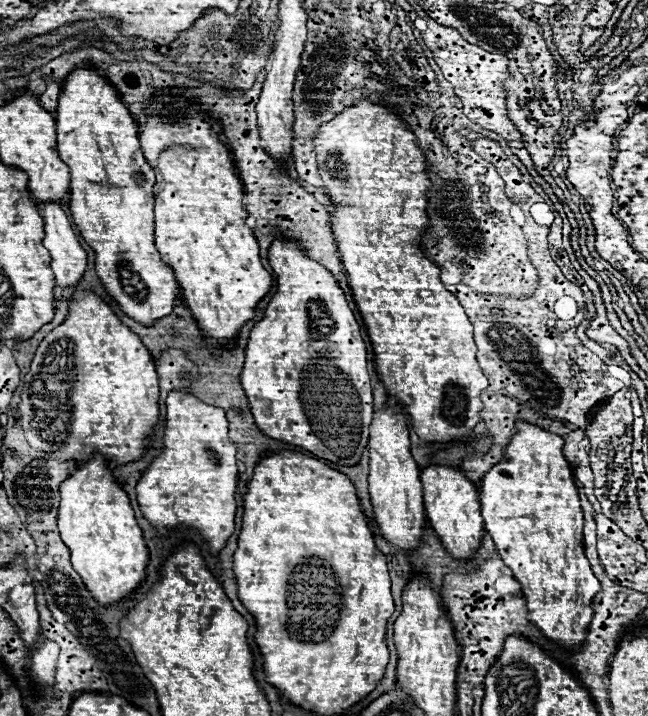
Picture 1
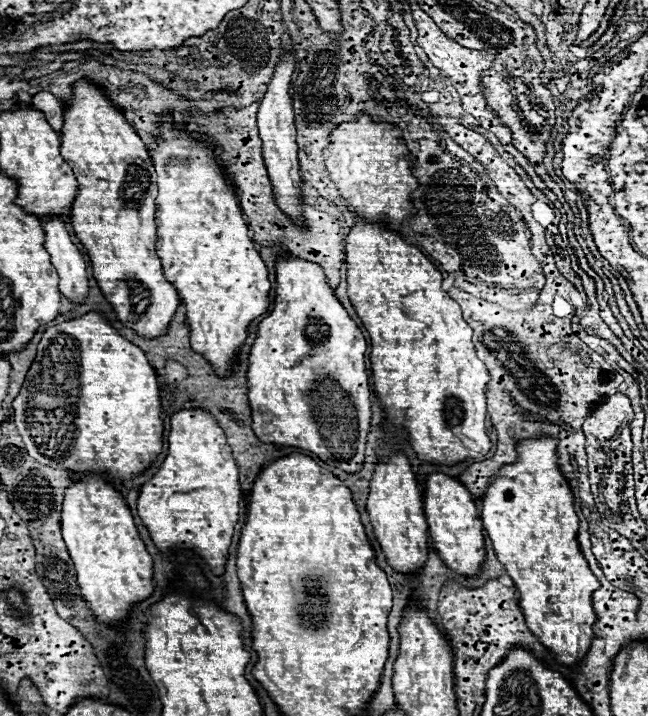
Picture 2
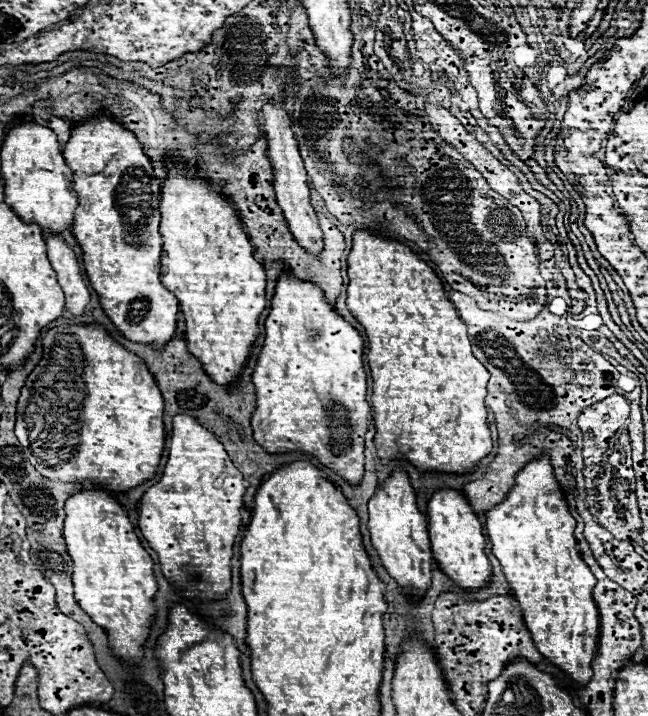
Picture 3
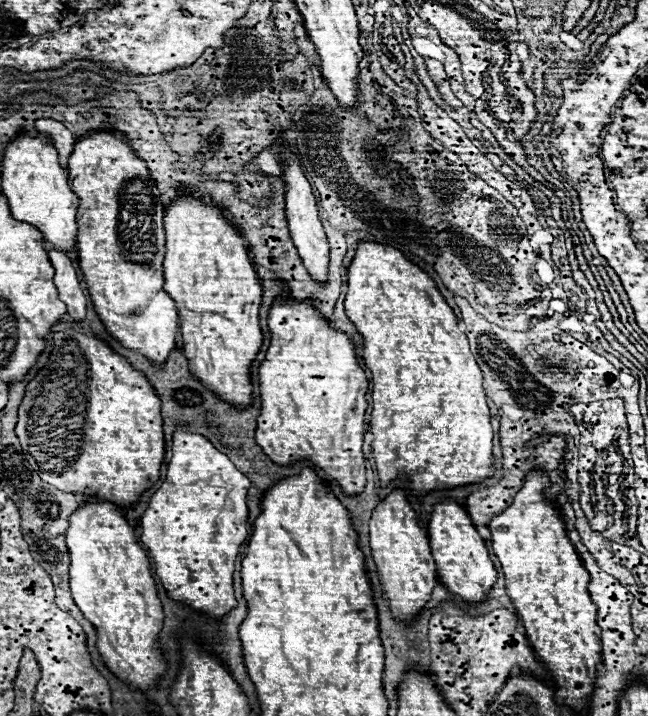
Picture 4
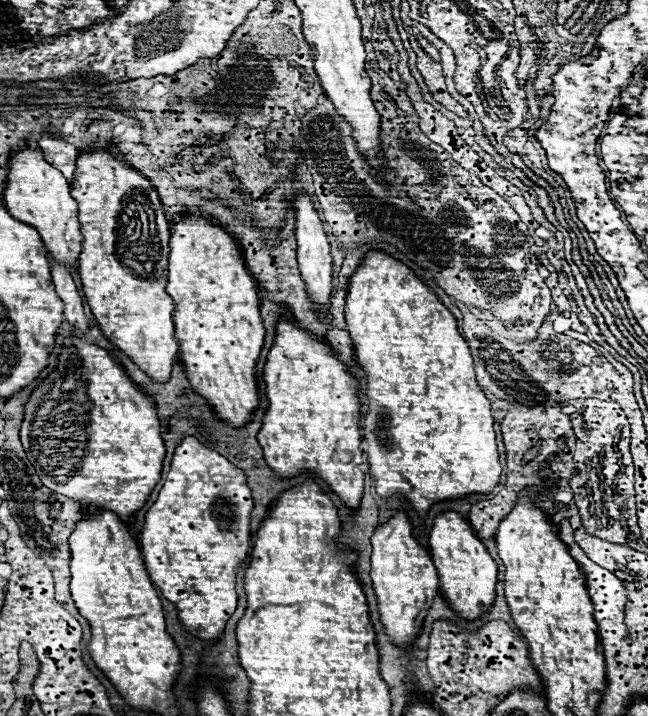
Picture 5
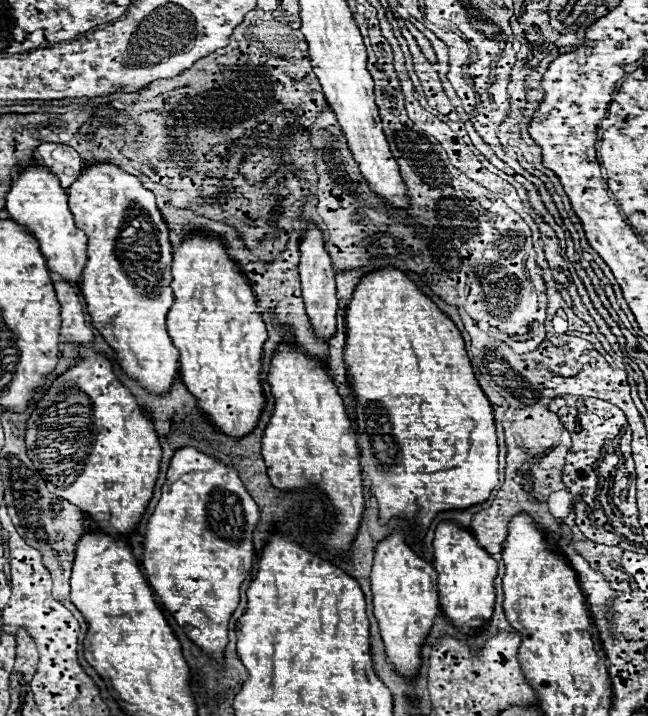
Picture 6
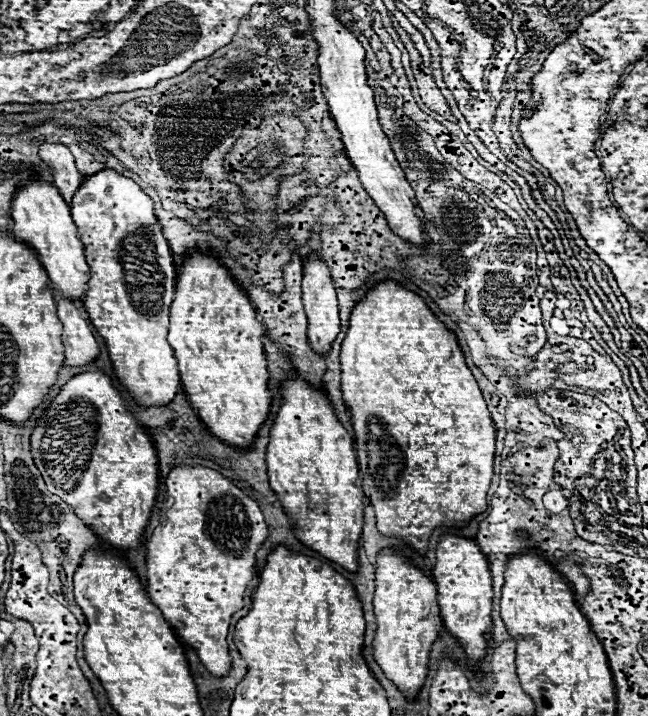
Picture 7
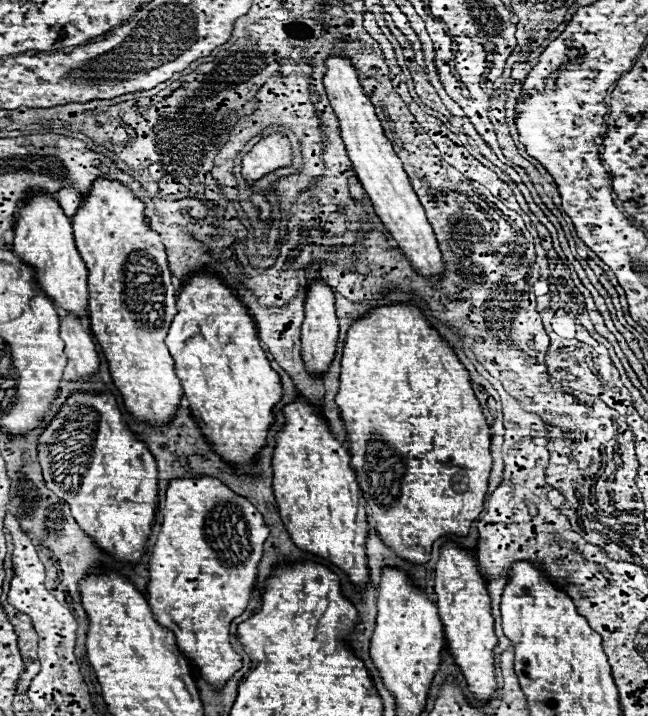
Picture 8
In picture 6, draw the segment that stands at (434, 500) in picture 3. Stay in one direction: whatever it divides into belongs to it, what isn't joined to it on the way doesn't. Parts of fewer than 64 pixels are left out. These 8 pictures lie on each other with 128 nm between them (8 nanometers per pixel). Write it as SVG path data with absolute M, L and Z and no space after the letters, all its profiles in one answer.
M440 522L434 532L434 568L438 572L440 608L466 634L476 634L488 624L494 610L494 578L498 562L476 542L476 538L454 522Z

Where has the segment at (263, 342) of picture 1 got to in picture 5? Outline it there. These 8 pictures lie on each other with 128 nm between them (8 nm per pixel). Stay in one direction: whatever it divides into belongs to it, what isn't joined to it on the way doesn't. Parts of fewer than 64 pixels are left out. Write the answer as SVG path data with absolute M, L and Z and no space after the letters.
M280 318L276 324L276 340L264 364L264 382L266 382L266 398L270 406L262 420L258 442L264 448L264 458L268 466L274 472L278 472L278 476L284 478L298 476L306 470L316 472L322 480L328 482L332 492L336 492L348 508L356 510L360 506L360 498L364 490L364 472L358 468L364 462L360 450L362 402L358 398L358 378L354 378L348 372L348 366L338 358L338 354L326 340L300 328L296 320Z

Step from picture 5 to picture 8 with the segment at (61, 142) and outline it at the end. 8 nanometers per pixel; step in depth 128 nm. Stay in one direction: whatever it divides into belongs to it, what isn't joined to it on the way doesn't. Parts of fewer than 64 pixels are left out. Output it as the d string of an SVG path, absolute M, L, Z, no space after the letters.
M70 186L60 188L54 196L56 196L56 200L60 202L60 206L64 208L66 216L72 216L72 214L76 212L76 208L80 206L80 200L82 200L82 196L80 196L74 188L70 188Z

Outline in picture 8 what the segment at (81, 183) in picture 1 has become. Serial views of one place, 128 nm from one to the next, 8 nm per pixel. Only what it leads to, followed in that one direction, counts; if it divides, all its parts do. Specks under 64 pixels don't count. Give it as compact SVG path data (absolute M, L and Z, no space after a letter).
M96 178L90 188L90 194L82 200L80 208L72 216L72 226L74 226L74 240L78 252L90 272L88 276L90 326L110 364L112 380L120 390L120 394L124 396L124 406L136 420L144 420L150 424L164 424L164 420L168 420L168 416L176 412L182 398L182 386L174 372L174 360L164 344L170 322L178 312L176 288L172 286L172 272L168 268L166 250L160 240L160 234L150 230L144 210L146 210L144 202L136 198L128 186L124 186L118 180Z

